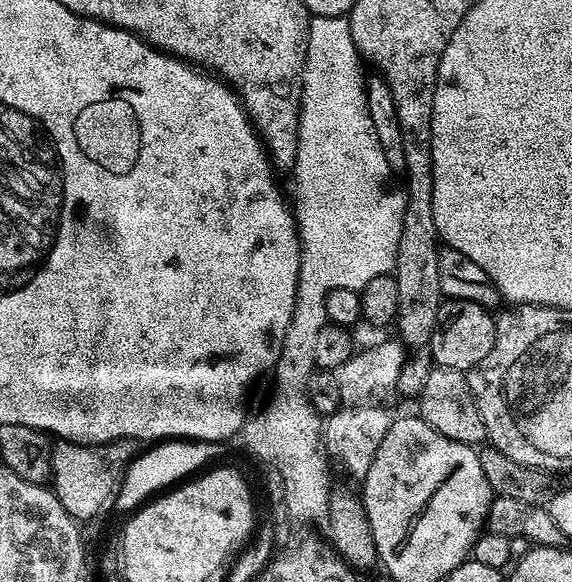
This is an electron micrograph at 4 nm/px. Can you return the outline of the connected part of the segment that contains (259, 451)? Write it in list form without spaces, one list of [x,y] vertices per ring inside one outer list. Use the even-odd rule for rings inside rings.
[[[334,16],[313,17],[308,23],[308,47],[306,48],[306,60],[304,61],[304,77],[302,79],[302,89],[300,92],[300,131],[298,132],[298,156],[296,157],[296,206],[294,202],[294,217],[296,219],[296,231],[300,234],[300,267],[298,268],[298,292],[296,293],[296,303],[290,324],[286,328],[286,336],[282,340],[282,352],[278,356],[274,367],[276,374],[276,387],[272,390],[272,399],[264,406],[264,411],[257,418],[249,417],[245,421],[242,431],[242,439],[248,445],[248,450],[256,458],[261,458],[264,462],[269,462],[268,466],[282,474],[282,499],[284,500],[289,515],[297,514],[300,518],[320,518],[323,519],[328,512],[328,500],[330,497],[330,485],[328,486],[328,462],[330,455],[324,449],[324,427],[322,425],[322,415],[316,410],[312,403],[310,387],[312,385],[311,374],[317,369],[314,360],[314,343],[318,337],[318,332],[328,322],[328,313],[326,312],[326,296],[334,288],[350,288],[354,291],[361,291],[374,280],[374,276],[383,274],[392,274],[396,269],[396,257],[398,256],[398,240],[402,236],[402,220],[404,219],[404,203],[406,194],[403,189],[396,190],[394,175],[388,169],[386,156],[382,156],[382,148],[378,144],[378,132],[374,132],[374,120],[370,120],[370,108],[366,102],[366,86],[360,82],[360,66],[362,59],[356,50],[356,45],[350,32],[350,24],[347,17],[335,18]]]

